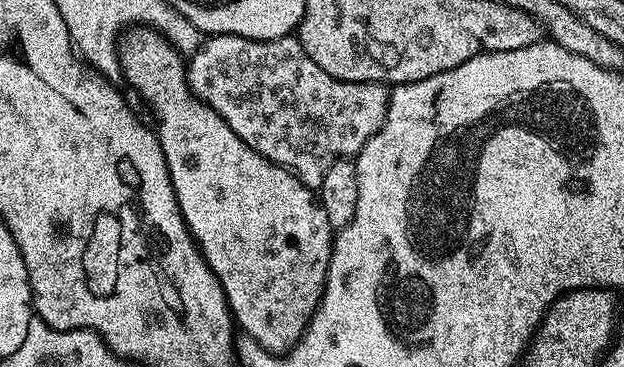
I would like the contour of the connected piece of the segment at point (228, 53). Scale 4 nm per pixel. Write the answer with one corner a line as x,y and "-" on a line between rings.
215,34
207,37
198,47
198,51
189,55
186,81
191,92
206,105
211,106
230,125
232,132
236,132
236,136
240,136
240,140
244,140
244,144
248,144
248,148
252,148
260,156
272,160
277,166
283,166
286,170
292,171
305,186
311,188
316,188
322,183
324,172
328,172
328,168
332,168
332,164
336,164
336,160
353,159
361,152
364,144
368,144
368,140
372,140
374,133
385,124
388,104
390,103
390,90
381,82
345,82
344,80
336,80
336,76
328,76
328,72
324,72
324,68
320,68
320,64
316,64
316,60
312,60
312,56
308,56
308,52
304,52
304,48
294,36
277,38
267,42
257,42
251,38
235,34

